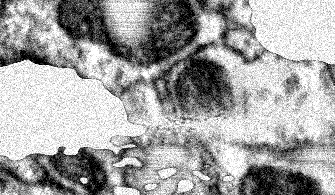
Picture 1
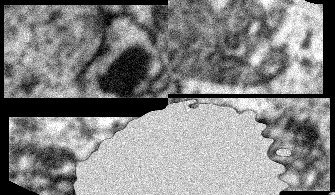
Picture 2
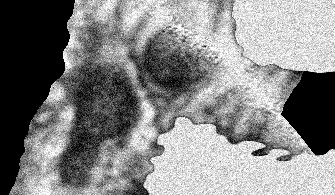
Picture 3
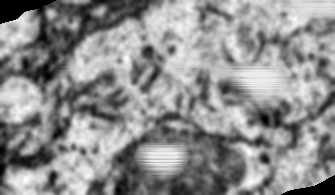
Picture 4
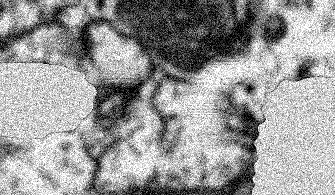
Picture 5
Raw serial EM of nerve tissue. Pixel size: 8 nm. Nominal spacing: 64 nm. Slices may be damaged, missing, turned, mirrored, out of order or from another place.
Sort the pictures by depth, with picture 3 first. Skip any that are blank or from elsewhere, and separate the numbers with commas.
3, 1, 2, 4, 5

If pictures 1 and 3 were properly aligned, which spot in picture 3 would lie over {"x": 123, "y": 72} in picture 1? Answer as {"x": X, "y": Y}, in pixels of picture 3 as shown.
{"x": 146, "y": 136}

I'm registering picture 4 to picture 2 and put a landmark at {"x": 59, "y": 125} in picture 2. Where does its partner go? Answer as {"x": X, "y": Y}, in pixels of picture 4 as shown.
{"x": 248, "y": 15}

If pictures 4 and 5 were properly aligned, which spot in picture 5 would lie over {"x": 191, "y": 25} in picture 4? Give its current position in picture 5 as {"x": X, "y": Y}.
{"x": 116, "y": 155}

